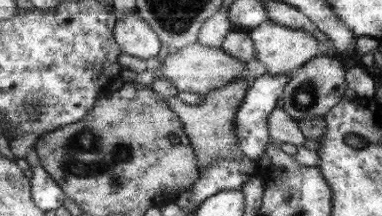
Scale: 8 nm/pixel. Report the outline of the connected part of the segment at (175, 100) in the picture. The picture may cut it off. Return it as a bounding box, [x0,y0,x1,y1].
[165,78,249,169]

